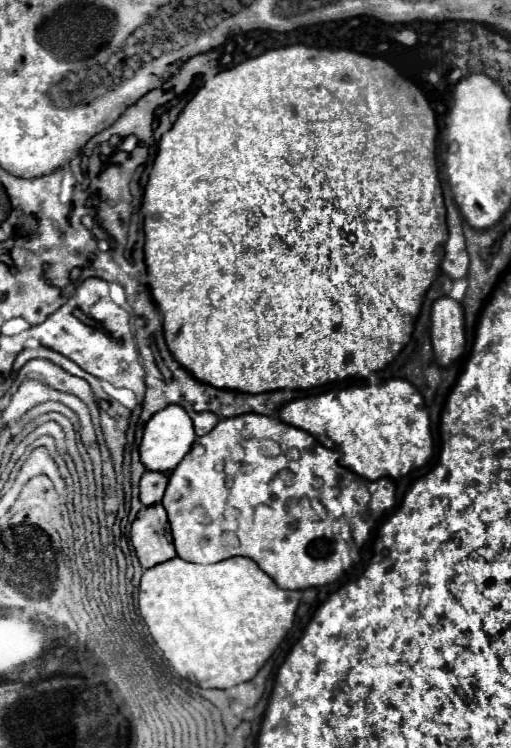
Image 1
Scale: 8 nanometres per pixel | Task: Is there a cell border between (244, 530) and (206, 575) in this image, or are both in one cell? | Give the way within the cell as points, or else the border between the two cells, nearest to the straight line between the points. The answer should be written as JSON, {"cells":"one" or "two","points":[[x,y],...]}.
{"cells":"two","points":[[176,557],[182,558],[187,562],[209,565],[222,562],[227,560],[227,558],[242,556],[256,562],[259,568],[274,580]]}

